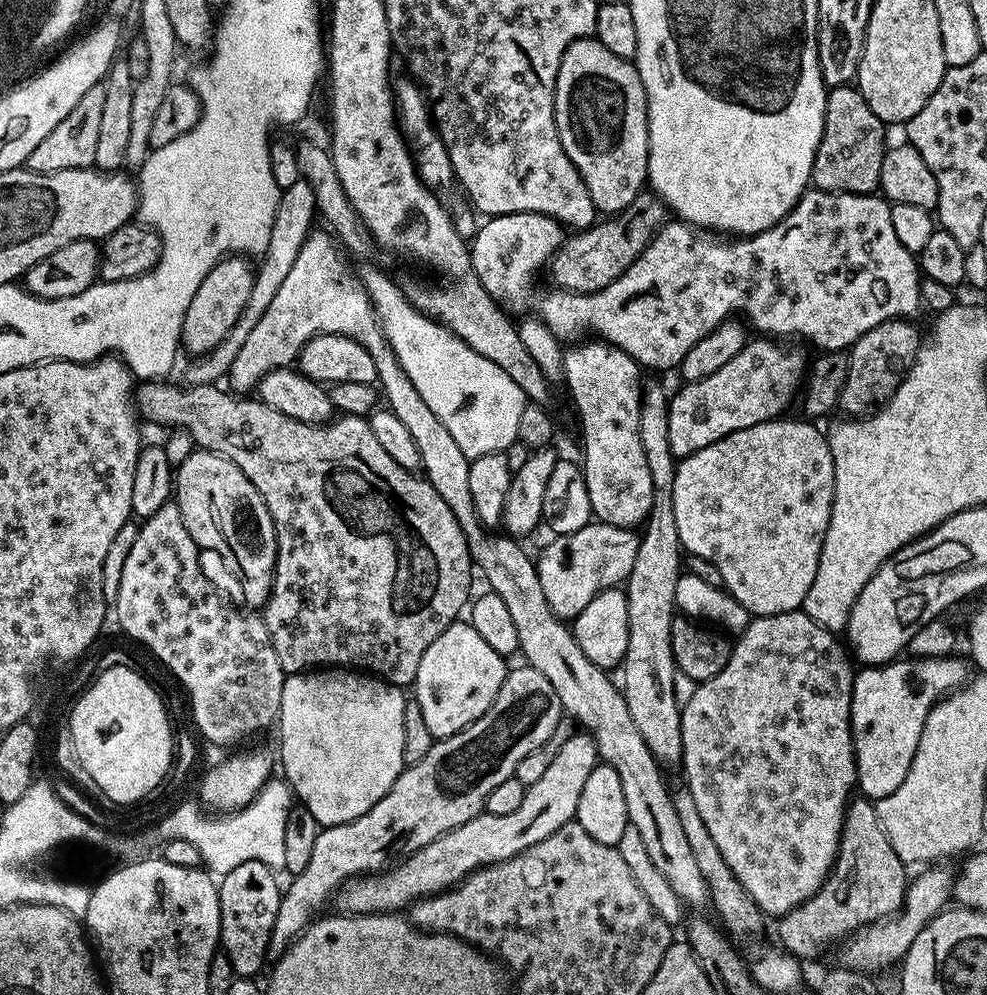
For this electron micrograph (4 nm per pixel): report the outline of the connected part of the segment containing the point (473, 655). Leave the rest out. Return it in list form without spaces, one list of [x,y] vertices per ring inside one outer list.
[[[471,622],[454,623],[446,630],[442,630],[442,634],[434,638],[434,642],[430,642],[426,654],[422,654],[422,662],[418,662],[414,698],[418,706],[422,706],[422,718],[425,719],[433,738],[458,734],[463,728],[470,726],[478,718],[482,718],[482,714],[486,714],[486,710],[494,702],[502,682],[510,671],[509,665],[504,664],[507,664],[505,657],[500,656],[498,650],[493,650],[487,644],[482,634],[474,630]]]

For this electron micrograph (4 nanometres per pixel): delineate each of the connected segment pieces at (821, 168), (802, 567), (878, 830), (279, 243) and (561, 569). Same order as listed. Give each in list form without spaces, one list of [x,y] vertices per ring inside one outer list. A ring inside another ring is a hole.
[[[843,84],[829,91],[826,98],[826,114],[822,138],[814,154],[811,183],[822,192],[849,192],[866,196],[875,193],[880,186],[884,144],[884,121],[866,106],[860,89],[852,84]]]
[[[777,418],[768,420],[764,424],[755,424],[746,430],[738,430],[694,454],[683,457],[677,463],[674,474],[674,486],[672,487],[674,523],[678,525],[681,549],[698,558],[706,558],[706,562],[714,562],[714,566],[718,566],[723,589],[740,602],[753,617],[794,612],[803,605],[810,586],[814,586],[814,574],[818,574],[822,542],[826,538],[826,530],[834,502],[834,458],[830,454],[827,435],[823,431],[819,432],[812,425],[815,423],[809,422],[807,419],[788,419]]]
[[[867,798],[856,799],[849,799],[844,810],[840,849],[823,886],[809,900],[775,921],[779,947],[797,958],[816,956],[827,944],[843,941],[867,924],[899,912],[904,905],[909,869],[894,854],[894,846],[890,846],[886,830],[880,825],[875,803]]]
[[[301,178],[298,182],[294,182],[294,186],[281,191],[278,210],[274,214],[274,226],[270,230],[270,246],[266,246],[264,255],[259,259],[258,267],[255,269],[250,298],[246,298],[246,306],[242,306],[242,314],[238,314],[238,322],[234,322],[230,334],[226,334],[226,338],[222,338],[222,342],[218,342],[214,350],[201,356],[191,357],[187,361],[189,364],[184,368],[183,380],[187,387],[216,384],[227,377],[230,362],[234,362],[238,350],[242,350],[242,346],[246,343],[250,330],[254,330],[258,318],[266,314],[266,306],[270,306],[274,294],[278,294],[286,274],[290,274],[290,266],[294,266],[294,258],[298,258],[298,250],[302,250],[302,242],[308,237],[308,233],[313,231],[312,219],[316,220],[317,216],[314,190],[305,179]]]
[[[586,522],[574,534],[552,538],[535,557],[538,582],[542,582],[550,610],[561,620],[571,621],[586,610],[590,598],[607,588],[623,585],[630,570],[634,570],[639,545],[639,535],[633,529],[599,522]]]

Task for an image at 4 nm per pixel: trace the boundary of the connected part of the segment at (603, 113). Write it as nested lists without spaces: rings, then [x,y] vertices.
[[[595,38],[575,40],[562,54],[556,79],[556,125],[562,150],[574,162],[597,213],[615,214],[626,210],[648,184],[648,99],[635,63],[606,50]]]

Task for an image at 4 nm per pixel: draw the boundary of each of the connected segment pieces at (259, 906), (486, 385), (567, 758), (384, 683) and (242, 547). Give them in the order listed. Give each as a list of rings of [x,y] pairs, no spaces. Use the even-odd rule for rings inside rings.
[[[242,862],[218,884],[220,893],[220,942],[219,947],[230,958],[237,977],[256,978],[269,959],[270,934],[274,930],[274,918],[278,918],[278,906],[282,895],[281,885],[276,885],[277,873],[262,862]]]
[[[359,269],[358,275],[380,319],[380,329],[386,334],[398,362],[402,362],[402,370],[406,370],[418,394],[422,394],[426,406],[438,414],[438,422],[450,430],[462,454],[475,458],[507,450],[516,441],[518,418],[522,418],[526,403],[522,390],[518,390],[510,374],[494,366],[490,358],[482,358],[482,354],[470,350],[470,346],[449,328],[423,316],[412,305],[405,289],[399,288],[380,269]]]
[[[574,734],[563,744],[562,750],[558,750],[546,774],[542,774],[538,782],[525,787],[522,804],[512,814],[480,813],[470,822],[442,834],[430,842],[430,846],[422,846],[422,850],[404,857],[391,868],[346,881],[335,894],[335,911],[350,916],[396,914],[425,896],[437,896],[439,892],[456,887],[479,867],[508,860],[542,842],[543,838],[558,830],[558,826],[569,823],[575,817],[586,778],[590,778],[590,770],[594,770],[597,763],[596,743],[591,735]]]
[[[309,670],[307,672],[294,672],[285,675],[282,686],[282,706],[280,707],[280,756],[278,752],[278,764],[284,767],[283,779],[287,780],[289,788],[292,789],[295,799],[304,805],[310,814],[321,826],[329,828],[342,822],[354,822],[354,818],[362,818],[374,802],[386,798],[390,786],[404,771],[406,765],[402,758],[402,714],[404,713],[404,701],[406,699],[405,689],[399,684],[389,684],[387,680],[379,679],[371,674],[361,674],[356,670]]]
[[[197,450],[175,469],[174,503],[182,510],[182,522],[196,545],[216,550],[229,572],[248,572],[248,588],[256,592],[256,600],[267,600],[276,569],[276,531],[254,482],[224,456]],[[244,540],[256,540],[256,544],[244,544]]]

